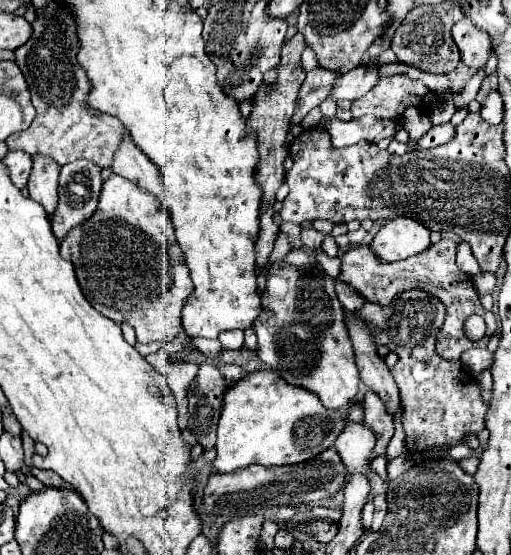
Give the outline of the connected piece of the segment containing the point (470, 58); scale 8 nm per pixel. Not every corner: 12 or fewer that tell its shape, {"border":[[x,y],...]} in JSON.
{"border":[[468,18],[452,26],[466,66],[480,68],[492,50],[490,36]]}

